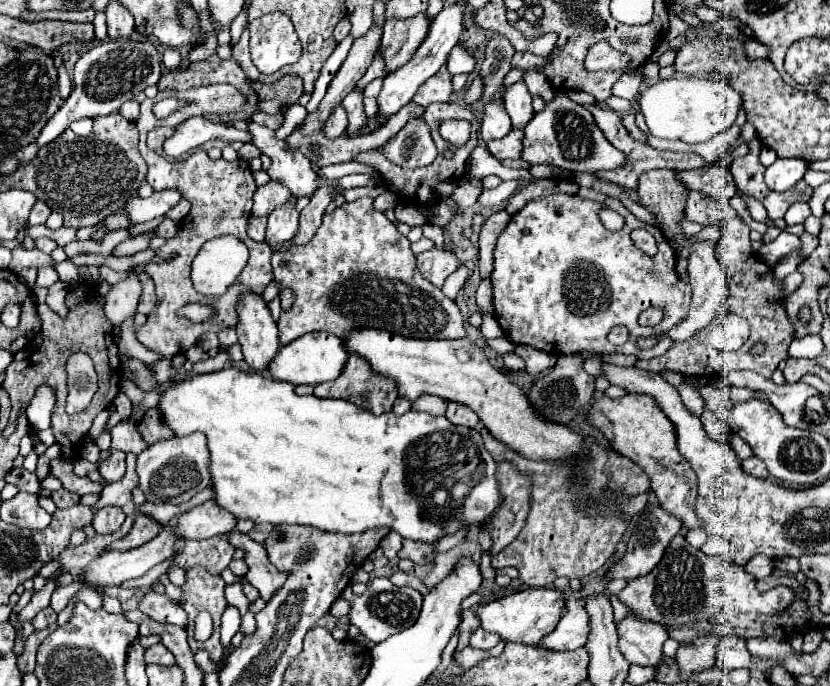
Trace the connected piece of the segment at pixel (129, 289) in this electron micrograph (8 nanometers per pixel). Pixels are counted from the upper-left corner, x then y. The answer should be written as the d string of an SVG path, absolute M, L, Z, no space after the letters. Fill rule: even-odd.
M130 271L130 277L116 283L112 287L112 291L106 295L104 313L106 313L106 319L114 327L120 327L130 315L136 313L140 291L142 291L142 287L140 287L140 283L136 279L136 273Z

